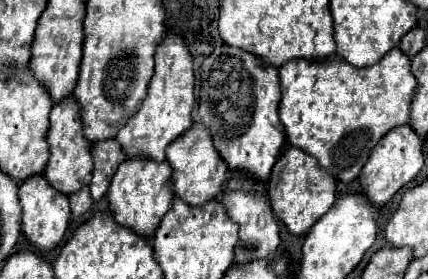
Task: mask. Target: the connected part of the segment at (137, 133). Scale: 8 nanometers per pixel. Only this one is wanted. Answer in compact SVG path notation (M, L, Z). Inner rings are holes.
M169 30L155 52L155 74L151 78L147 96L135 116L119 130L115 140L121 144L129 158L147 156L153 160L165 160L165 148L177 136L191 128L191 112L195 106L195 74L193 54L177 30Z

